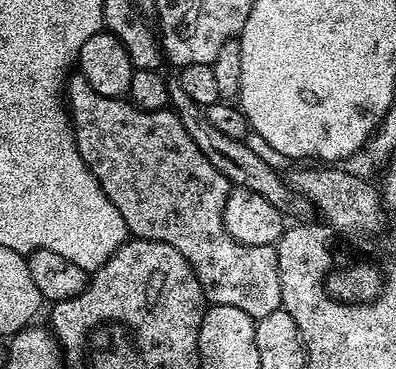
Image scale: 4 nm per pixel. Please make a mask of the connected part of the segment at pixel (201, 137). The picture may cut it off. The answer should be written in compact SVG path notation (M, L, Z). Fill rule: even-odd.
M176 78L170 79L168 83L170 101L177 109L176 113L180 118L180 123L187 129L187 134L194 140L199 152L202 152L203 156L207 157L207 160L210 160L219 172L223 173L224 178L230 182L230 185L245 187L248 191L256 192L259 196L263 196L273 207L282 212L286 211L286 207L295 201L295 195L289 189L286 179L276 169L254 154L243 140L231 139L211 124L205 116L204 109L191 100L191 96L188 96Z

